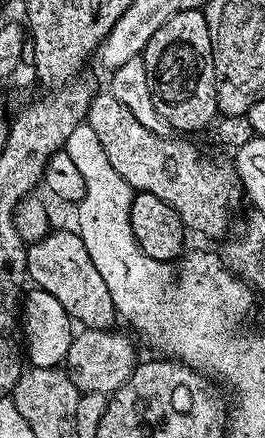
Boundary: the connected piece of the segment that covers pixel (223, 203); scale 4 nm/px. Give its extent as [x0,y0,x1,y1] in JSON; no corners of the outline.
[88,92,244,239]

